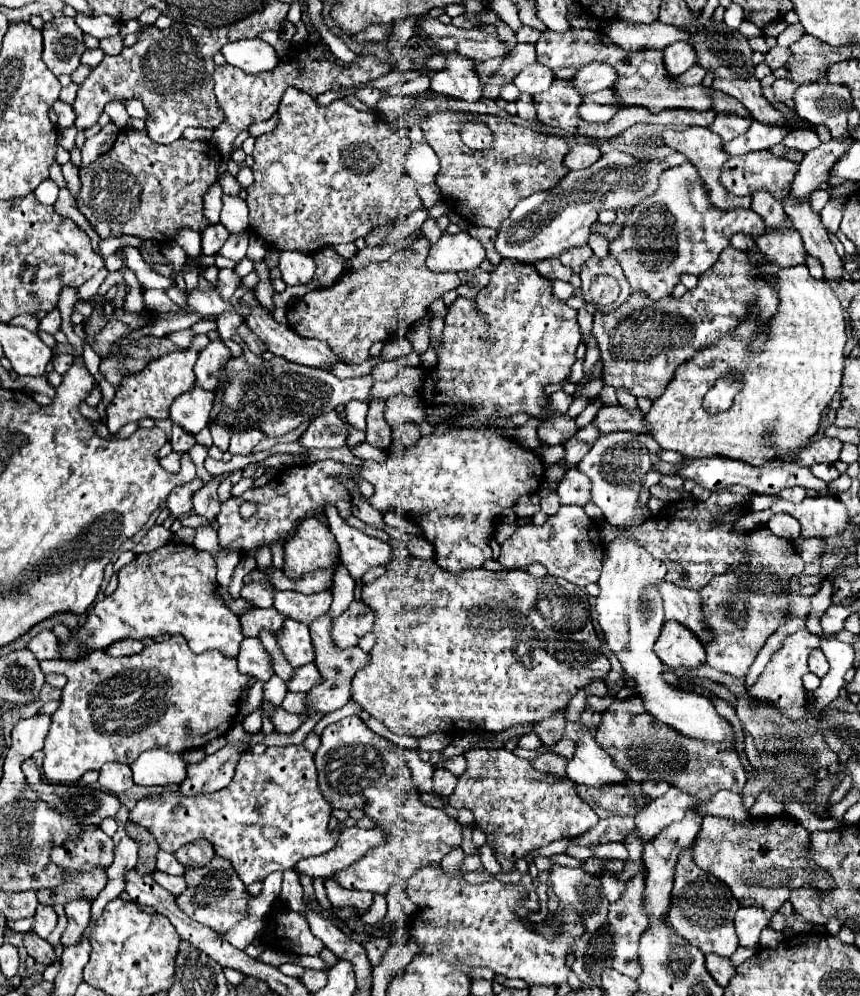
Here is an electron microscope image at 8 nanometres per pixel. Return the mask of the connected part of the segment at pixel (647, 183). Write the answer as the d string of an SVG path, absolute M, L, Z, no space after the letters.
M605 153L595 165L571 171L555 189L535 193L521 201L505 219L497 233L495 249L503 259L521 263L537 263L551 257L561 257L563 251L587 245L589 229L597 221L601 209L633 209L647 195L653 195L661 173L667 169L663 159L641 161L629 153Z

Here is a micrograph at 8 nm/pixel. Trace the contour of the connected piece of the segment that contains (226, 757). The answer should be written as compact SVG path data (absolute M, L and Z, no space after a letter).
M227 745L221 751L205 757L201 763L189 765L187 779L179 785L181 795L197 795L197 793L213 793L223 789L235 771L235 765L241 757L241 749Z

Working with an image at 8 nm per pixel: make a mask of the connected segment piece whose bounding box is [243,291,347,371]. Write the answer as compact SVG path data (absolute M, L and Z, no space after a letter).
M249 291L249 293L243 297L243 301L251 305L251 315L249 315L245 321L249 323L251 331L253 331L259 339L263 339L263 341L267 343L267 347L269 347L269 351L271 351L273 355L285 357L287 361L293 361L293 363L297 363L297 365L307 365L307 367L325 369L325 371L331 371L331 367L333 367L335 363L347 363L347 361L341 361L335 353L331 353L331 349L329 349L329 345L325 345L325 341L299 337L299 335L293 333L293 329L289 329L287 325L277 323L277 321L271 317L271 313L265 311L265 309L259 305L259 301L257 301L255 295L253 295L253 291Z

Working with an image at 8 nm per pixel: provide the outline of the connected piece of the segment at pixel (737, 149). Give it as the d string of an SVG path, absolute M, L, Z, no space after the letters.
M753 121L753 125L749 127L749 131L745 135L740 135L723 145L723 149L729 155L745 155L745 153L753 153L753 151L765 151L771 149L773 145L781 143L785 139L785 135L791 129L787 127L775 127L775 125L765 125L759 121Z

